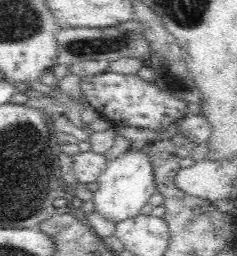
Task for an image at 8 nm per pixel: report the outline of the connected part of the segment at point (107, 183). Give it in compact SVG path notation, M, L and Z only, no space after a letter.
M130 143L128 151L123 155L116 157L113 161L107 161L107 168L99 175L98 188L93 191L91 198L94 209L100 217L104 217L112 223L120 223L124 219L136 217L140 213L140 209L148 203L149 197L157 192L152 160L148 154L144 154L144 147L146 147L146 143Z

